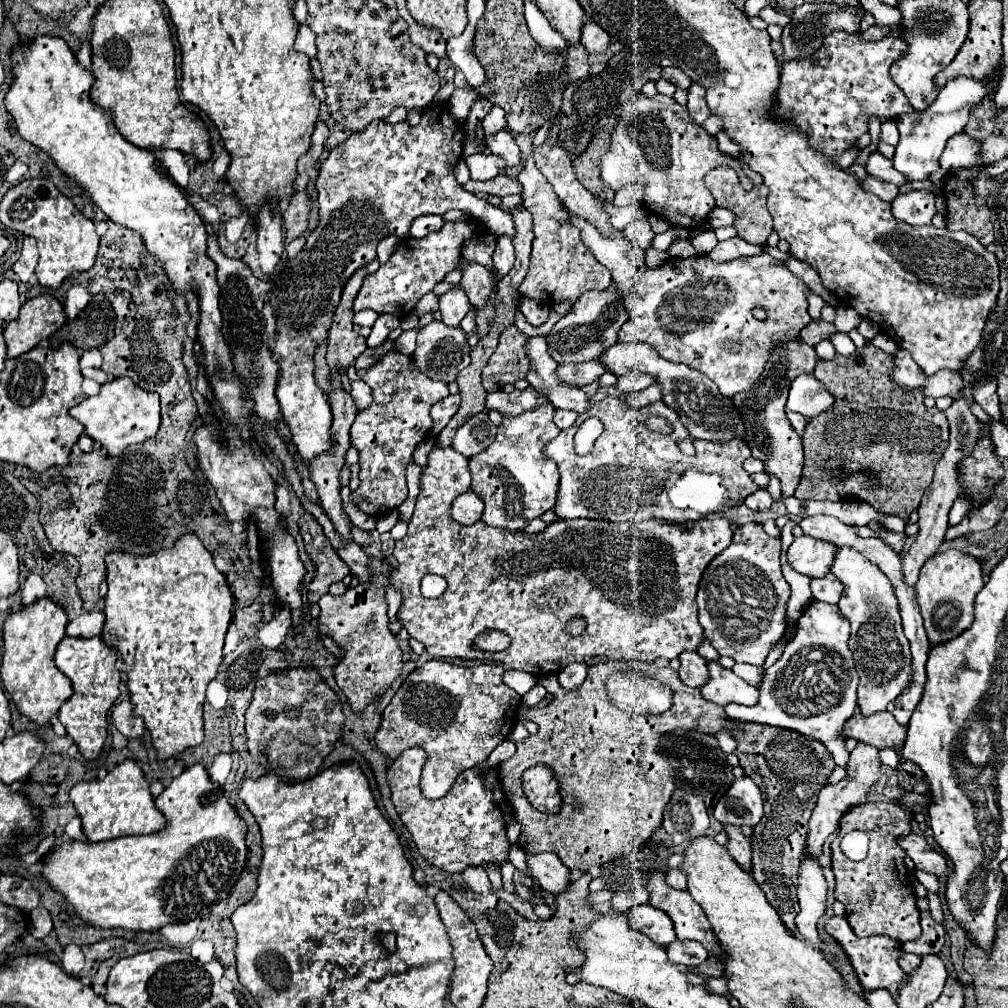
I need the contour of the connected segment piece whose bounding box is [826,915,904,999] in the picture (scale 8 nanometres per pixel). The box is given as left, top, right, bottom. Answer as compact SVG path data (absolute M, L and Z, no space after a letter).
M838 915L830 917L826 921L826 931L834 939L838 939L842 943L842 947L850 955L850 961L852 961L852 965L854 965L854 969L858 973L858 979L860 979L860 983L864 985L866 991L884 987L896 999L896 989L898 989L900 981L904 979L904 971L898 965L898 953L900 953L900 943L898 941L892 941L890 937L884 937L884 935L872 935L872 937L860 939L856 933L852 933L852 927L848 925L848 921L846 921L844 915L842 917L838 917Z

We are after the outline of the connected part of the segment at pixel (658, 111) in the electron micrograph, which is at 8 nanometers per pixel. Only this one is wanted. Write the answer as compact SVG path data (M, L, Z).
M638 93L620 105L608 151L600 159L600 177L612 191L620 191L626 185L640 185L650 213L666 219L674 227L696 229L708 221L714 209L714 197L706 189L702 177L718 165L734 167L746 191L754 187L744 175L740 159L720 153L716 139L692 121L684 105L660 93L654 97Z

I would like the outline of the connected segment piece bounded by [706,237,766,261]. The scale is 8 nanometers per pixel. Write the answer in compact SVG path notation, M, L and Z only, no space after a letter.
M732 237L726 241L720 241L720 245L710 251L706 257L712 261L732 261L738 257L750 257L750 255L764 255L764 247L758 245L750 245L740 237Z

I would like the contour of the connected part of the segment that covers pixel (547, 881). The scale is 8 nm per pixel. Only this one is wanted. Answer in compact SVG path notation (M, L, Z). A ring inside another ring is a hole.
M556 853L528 855L528 871L544 891L562 893L568 887L570 869L558 861Z

